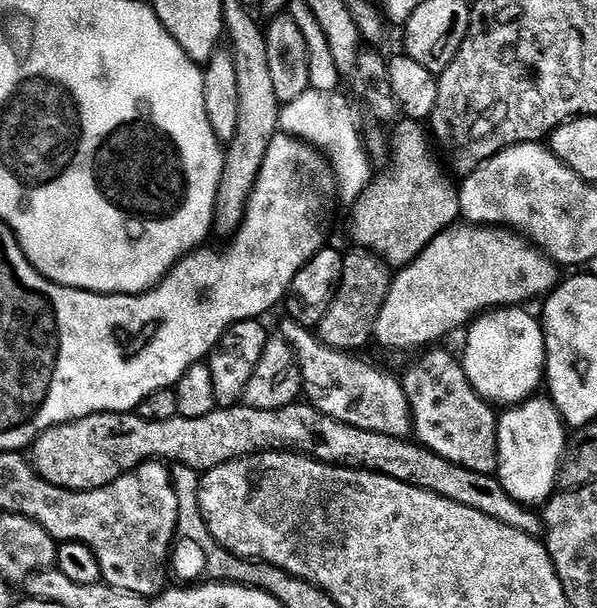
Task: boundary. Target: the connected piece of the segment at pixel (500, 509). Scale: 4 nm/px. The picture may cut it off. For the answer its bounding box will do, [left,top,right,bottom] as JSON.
[30,402,545,537]

